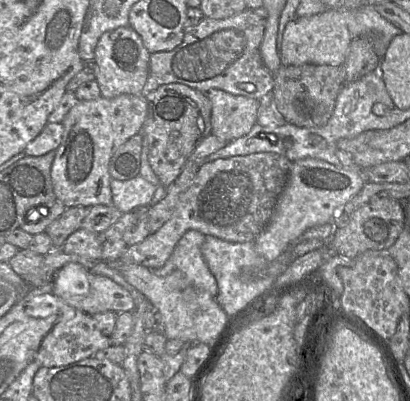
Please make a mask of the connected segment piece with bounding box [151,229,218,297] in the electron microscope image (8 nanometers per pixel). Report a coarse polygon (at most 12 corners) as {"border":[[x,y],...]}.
{"border":[[188,230],[166,263],[165,277],[181,270],[190,283],[216,297],[218,284],[202,255],[206,235]]}

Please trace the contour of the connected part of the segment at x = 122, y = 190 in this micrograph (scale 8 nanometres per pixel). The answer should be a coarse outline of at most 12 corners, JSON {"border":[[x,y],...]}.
{"border":[[140,175],[111,177],[113,205],[123,214],[150,206],[157,186]]}

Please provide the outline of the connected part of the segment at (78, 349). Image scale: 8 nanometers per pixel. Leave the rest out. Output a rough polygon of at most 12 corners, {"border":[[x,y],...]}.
{"border":[[58,298],[34,361],[53,368],[112,346],[92,315]]}

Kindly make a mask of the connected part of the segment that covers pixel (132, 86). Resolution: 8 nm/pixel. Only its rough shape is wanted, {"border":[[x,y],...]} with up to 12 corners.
{"border":[[129,25],[102,34],[102,97],[143,96],[150,53]]}

